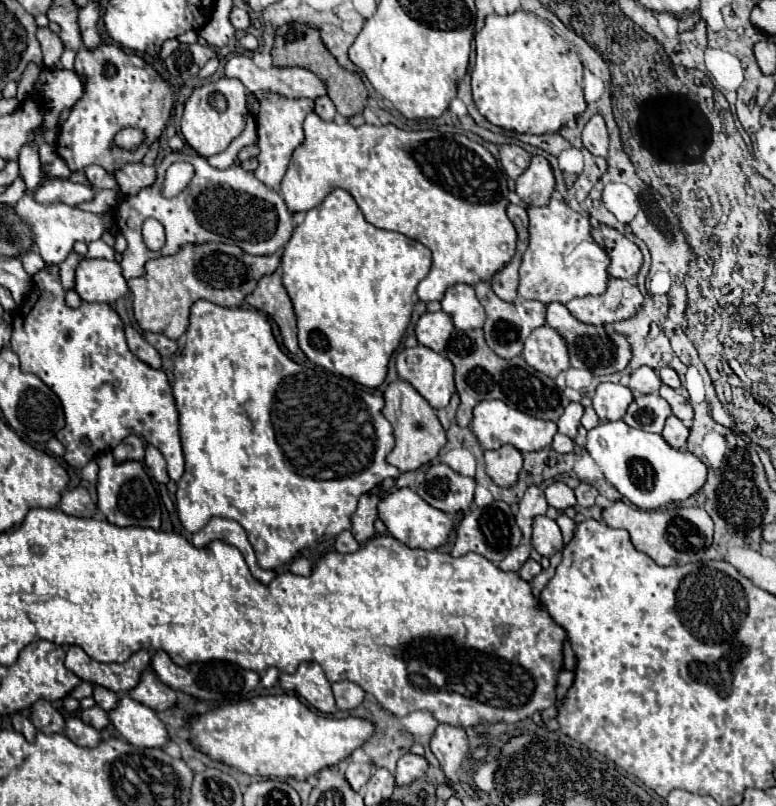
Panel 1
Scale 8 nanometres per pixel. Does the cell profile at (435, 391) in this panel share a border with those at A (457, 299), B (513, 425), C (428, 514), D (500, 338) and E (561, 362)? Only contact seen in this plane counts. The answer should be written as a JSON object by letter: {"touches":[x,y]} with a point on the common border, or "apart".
{"A":"apart","B":"apart","C":"apart","D":"apart","E":"apart"}

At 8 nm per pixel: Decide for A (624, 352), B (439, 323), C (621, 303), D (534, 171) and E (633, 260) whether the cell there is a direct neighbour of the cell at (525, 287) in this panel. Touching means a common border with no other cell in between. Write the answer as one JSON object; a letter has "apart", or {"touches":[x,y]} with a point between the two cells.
{"A":{"touches":[556,301]},"B":"apart","C":{"touches":[592,295]},"D":{"touches":[543,205]},"E":{"touches":[604,250]}}

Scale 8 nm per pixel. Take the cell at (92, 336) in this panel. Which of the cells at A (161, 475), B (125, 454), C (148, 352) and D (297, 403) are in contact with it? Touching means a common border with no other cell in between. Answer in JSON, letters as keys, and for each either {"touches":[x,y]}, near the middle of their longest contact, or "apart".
{"A":{"touches":[162,456]},"B":{"touches":[130,435]},"C":{"touches":[135,354]},"D":{"touches":[178,431]}}

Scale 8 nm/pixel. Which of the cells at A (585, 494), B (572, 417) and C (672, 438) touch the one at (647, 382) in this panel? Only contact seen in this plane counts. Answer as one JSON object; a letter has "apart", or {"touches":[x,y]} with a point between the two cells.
{"A":"apart","B":"apart","C":"apart"}

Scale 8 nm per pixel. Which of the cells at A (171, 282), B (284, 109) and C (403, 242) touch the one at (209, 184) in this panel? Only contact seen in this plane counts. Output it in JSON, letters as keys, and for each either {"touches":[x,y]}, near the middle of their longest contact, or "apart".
{"A":{"touches":[201,244]},"B":{"touches":[264,183]},"C":{"touches":[287,240]}}

